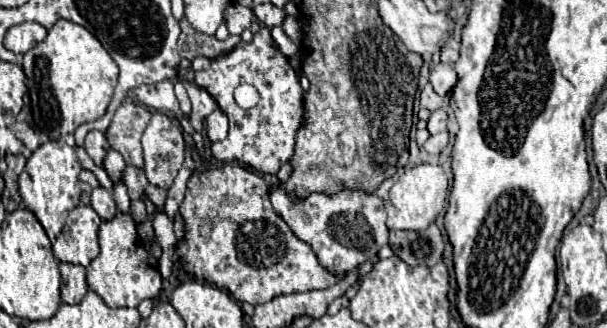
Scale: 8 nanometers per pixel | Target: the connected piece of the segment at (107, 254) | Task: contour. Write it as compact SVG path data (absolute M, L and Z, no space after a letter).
M117 212L113 220L105 220L99 226L99 246L101 254L87 266L87 284L93 292L97 292L103 302L111 308L121 306L139 306L145 298L155 298L161 290L161 274L157 270L157 260L139 246L137 224L131 216Z

